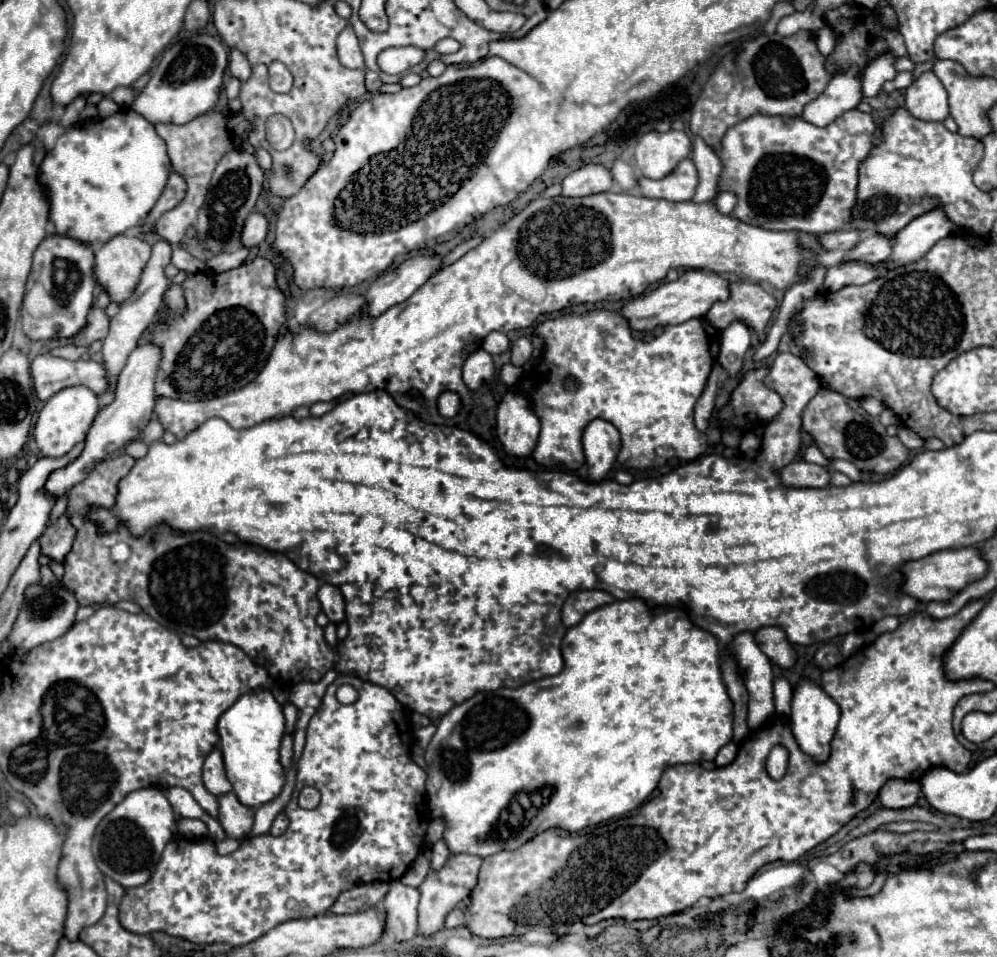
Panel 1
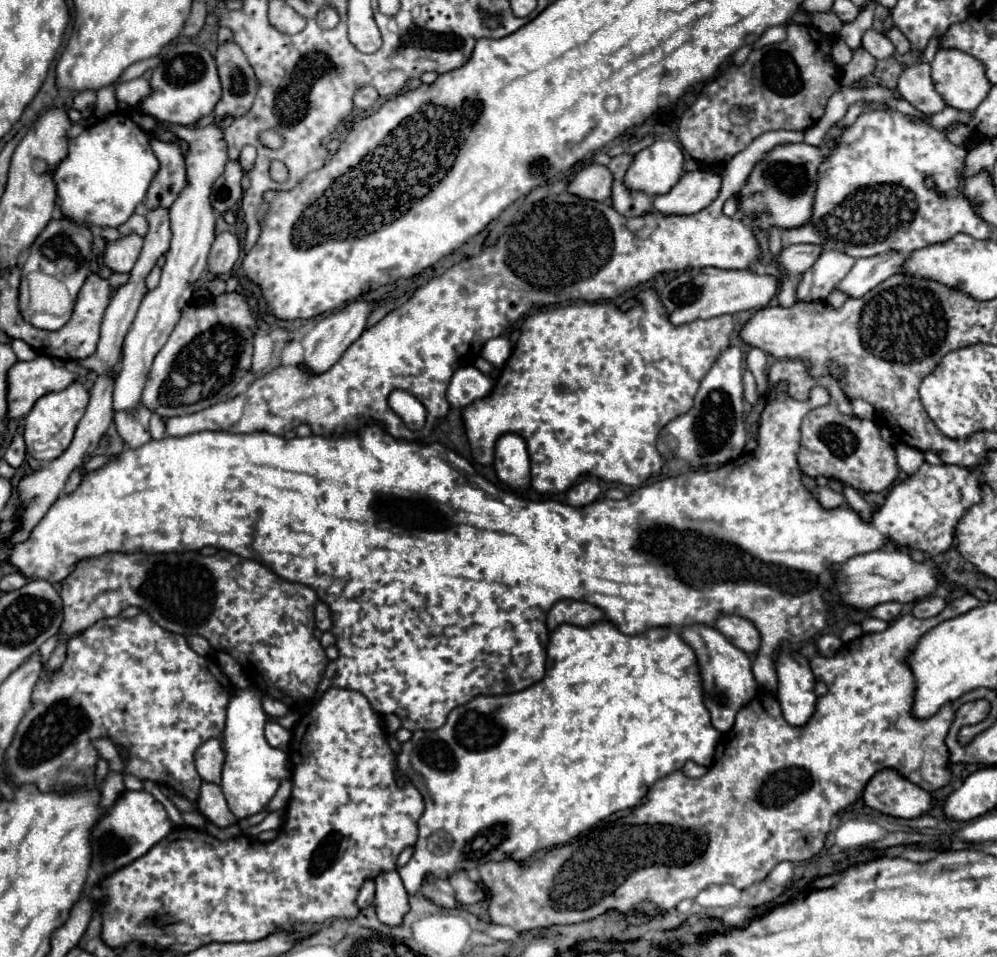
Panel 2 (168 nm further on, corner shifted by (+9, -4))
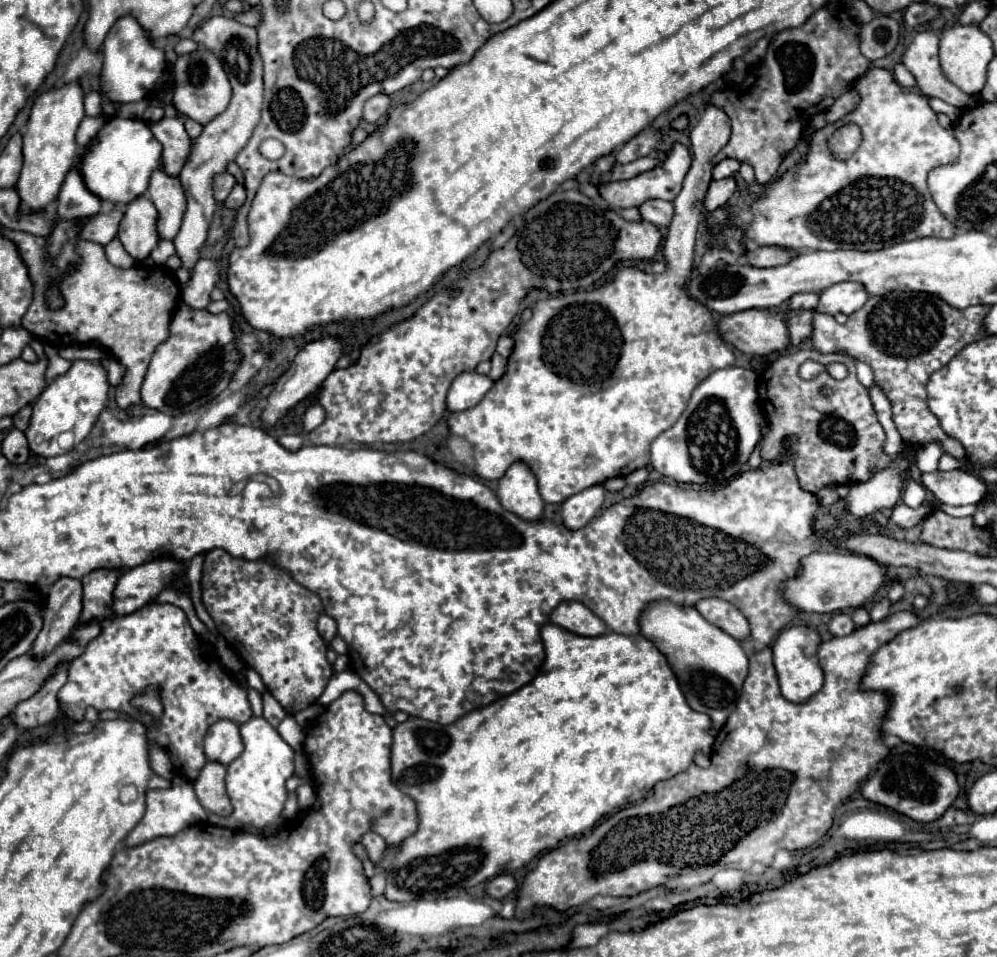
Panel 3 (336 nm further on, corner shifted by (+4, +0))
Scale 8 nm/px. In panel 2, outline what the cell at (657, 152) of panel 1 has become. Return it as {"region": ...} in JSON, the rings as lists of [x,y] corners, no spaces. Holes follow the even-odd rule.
{"region":[[[657,140],[635,156],[623,178],[623,184],[631,192],[641,190],[649,196],[667,194],[679,182],[683,162],[683,150],[677,142]]]}

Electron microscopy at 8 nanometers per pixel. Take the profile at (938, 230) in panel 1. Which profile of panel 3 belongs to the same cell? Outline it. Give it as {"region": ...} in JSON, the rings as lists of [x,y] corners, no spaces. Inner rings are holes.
{"region":[[[848,280],[844,284],[834,284],[832,288],[826,288],[820,296],[816,310],[832,316],[836,312],[852,314],[854,310],[862,308],[866,300],[868,300],[868,292],[864,292],[864,286]]]}

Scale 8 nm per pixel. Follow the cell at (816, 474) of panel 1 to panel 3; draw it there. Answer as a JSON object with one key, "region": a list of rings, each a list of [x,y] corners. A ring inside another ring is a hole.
{"region":[[[902,454],[894,456],[894,464],[890,468],[880,470],[872,480],[862,484],[852,484],[848,496],[848,510],[854,516],[870,516],[874,510],[892,508],[900,498],[900,482],[904,472],[908,470]]]}

